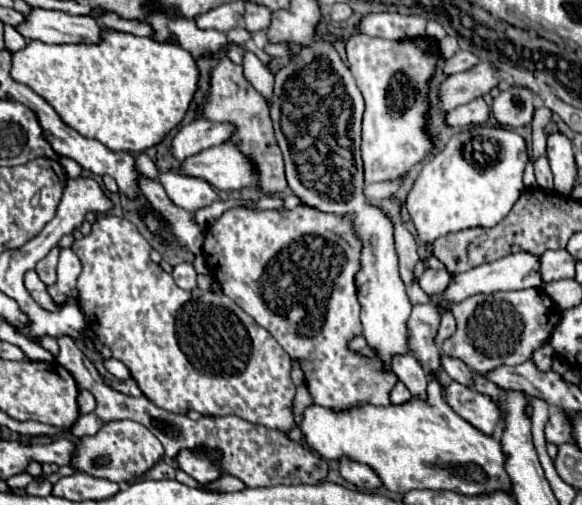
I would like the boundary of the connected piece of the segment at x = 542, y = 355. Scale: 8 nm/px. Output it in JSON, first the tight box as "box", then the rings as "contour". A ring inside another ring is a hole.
{"box":[532,343,556,371],"contour":[[[546,343],[544,347],[540,347],[540,349],[534,351],[532,361],[534,361],[534,365],[536,365],[540,371],[548,371],[550,365],[552,365],[552,361],[554,361],[554,357],[556,357],[556,353],[554,353],[552,347]]]}

